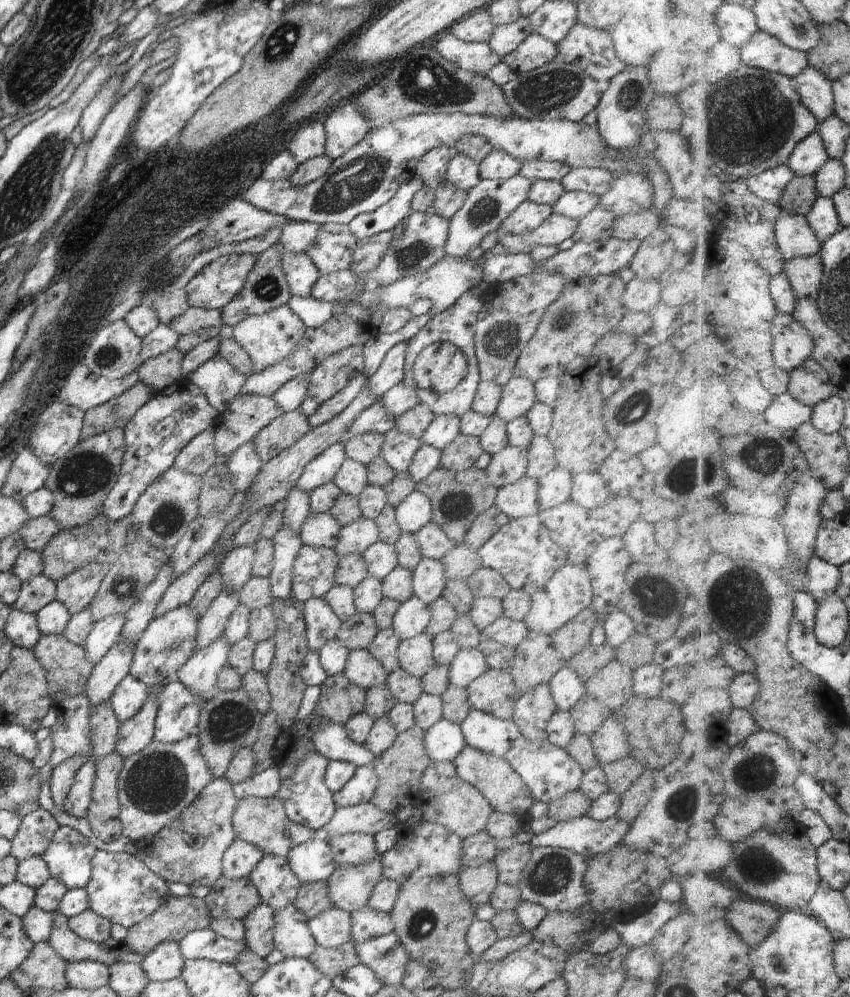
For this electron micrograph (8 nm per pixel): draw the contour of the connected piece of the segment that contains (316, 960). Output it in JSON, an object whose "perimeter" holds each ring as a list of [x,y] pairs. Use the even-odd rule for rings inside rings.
{"perimeter":[[[353,941],[340,948],[329,949],[317,945],[316,950],[307,958],[323,975],[333,979],[359,963]]]}

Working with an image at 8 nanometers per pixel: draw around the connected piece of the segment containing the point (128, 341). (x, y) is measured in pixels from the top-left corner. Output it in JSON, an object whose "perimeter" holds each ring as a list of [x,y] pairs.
{"perimeter":[[[122,317],[96,333],[81,363],[88,372],[108,380],[128,376],[137,372],[143,363],[139,355],[141,342]]]}

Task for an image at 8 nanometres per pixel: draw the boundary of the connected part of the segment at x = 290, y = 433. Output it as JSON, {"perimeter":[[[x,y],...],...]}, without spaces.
{"perimeter":[[[302,411],[282,413],[255,436],[253,444],[255,451],[260,460],[267,463],[285,448],[292,446],[311,428],[307,416]]]}

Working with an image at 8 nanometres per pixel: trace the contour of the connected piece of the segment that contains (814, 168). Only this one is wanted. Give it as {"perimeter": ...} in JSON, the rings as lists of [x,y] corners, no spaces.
{"perimeter":[[[818,130],[804,142],[798,144],[789,165],[800,176],[816,176],[830,159],[831,156],[826,148],[824,137]]]}

